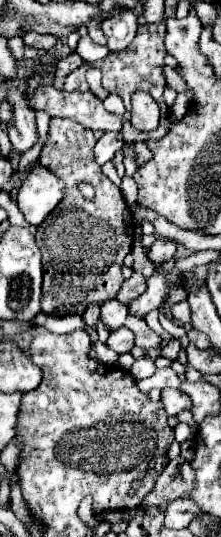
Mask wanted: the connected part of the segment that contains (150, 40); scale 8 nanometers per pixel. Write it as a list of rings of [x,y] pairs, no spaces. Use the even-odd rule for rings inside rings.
[[[147,24],[145,28],[139,26],[137,28],[137,36],[135,40],[121,52],[109,52],[109,56],[101,62],[95,64],[87,64],[83,62],[83,66],[79,66],[75,72],[71,72],[71,76],[65,80],[65,90],[89,90],[87,82],[85,82],[85,70],[89,66],[97,66],[103,72],[103,88],[107,88],[111,94],[119,94],[127,106],[125,112],[125,124],[123,124],[123,140],[125,142],[143,142],[143,140],[159,140],[169,132],[169,122],[167,122],[167,114],[169,108],[163,102],[163,88],[165,88],[165,76],[163,76],[163,58],[165,58],[165,46],[163,46],[163,38],[165,38],[165,24]],[[135,92],[149,92],[153,96],[153,100],[157,100],[159,108],[161,108],[161,120],[159,120],[159,128],[149,132],[149,134],[137,134],[137,128],[131,124],[131,96]]]

